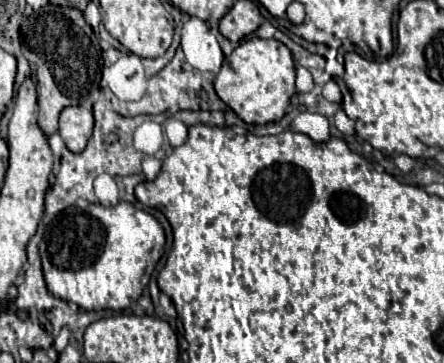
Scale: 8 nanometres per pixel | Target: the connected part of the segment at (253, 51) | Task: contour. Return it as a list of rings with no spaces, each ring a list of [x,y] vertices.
[[[252,37],[240,43],[222,63],[214,79],[218,97],[247,124],[266,125],[280,121],[286,113],[294,89],[294,59],[290,49],[276,39]]]

